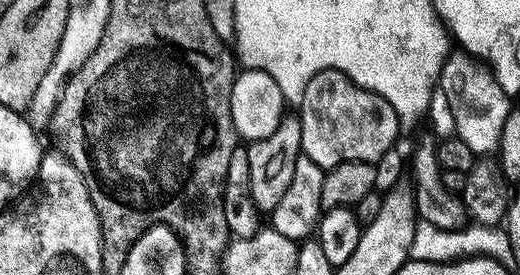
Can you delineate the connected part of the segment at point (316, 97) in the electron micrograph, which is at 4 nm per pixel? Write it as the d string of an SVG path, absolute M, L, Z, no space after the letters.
M326 68L309 78L297 115L301 122L302 155L325 170L341 162L374 164L401 136L401 121L393 106L385 98L357 86L336 68Z

